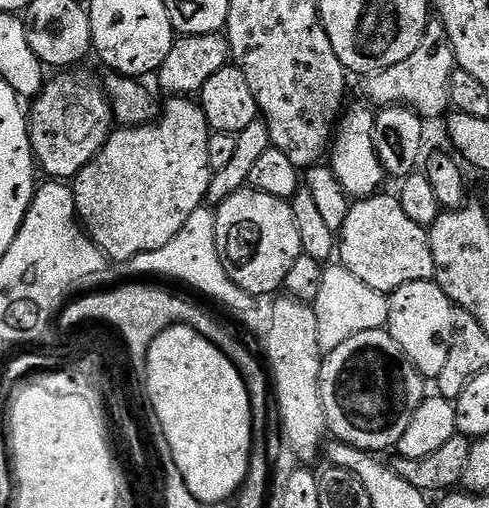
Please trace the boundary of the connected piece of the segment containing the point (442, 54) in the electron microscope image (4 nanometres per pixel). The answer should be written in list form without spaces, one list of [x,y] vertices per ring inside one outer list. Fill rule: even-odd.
[[[431,21],[427,25],[426,37],[421,41],[421,45],[417,45],[411,56],[405,57],[405,61],[400,61],[389,69],[374,71],[372,75],[366,76],[367,95],[376,108],[410,107],[424,121],[439,118],[442,120],[451,107],[449,85],[451,74],[455,70],[457,64],[449,33],[445,33],[445,25],[441,21]]]

